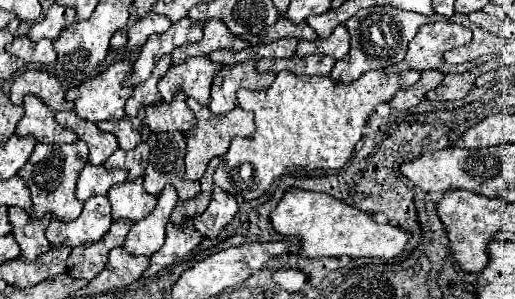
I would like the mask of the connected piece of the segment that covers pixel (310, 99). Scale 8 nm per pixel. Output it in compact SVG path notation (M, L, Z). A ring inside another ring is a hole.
M282 71L266 91L240 89L238 103L242 109L254 113L258 129L250 138L232 140L214 173L214 183L242 201L254 201L270 189L274 179L292 169L302 167L314 171L344 167L356 143L362 139L362 127L374 107L390 101L400 89L412 87L418 79L418 71L402 71L396 75L368 71L358 81L342 85L330 77L298 77ZM244 167L248 167L248 171Z

